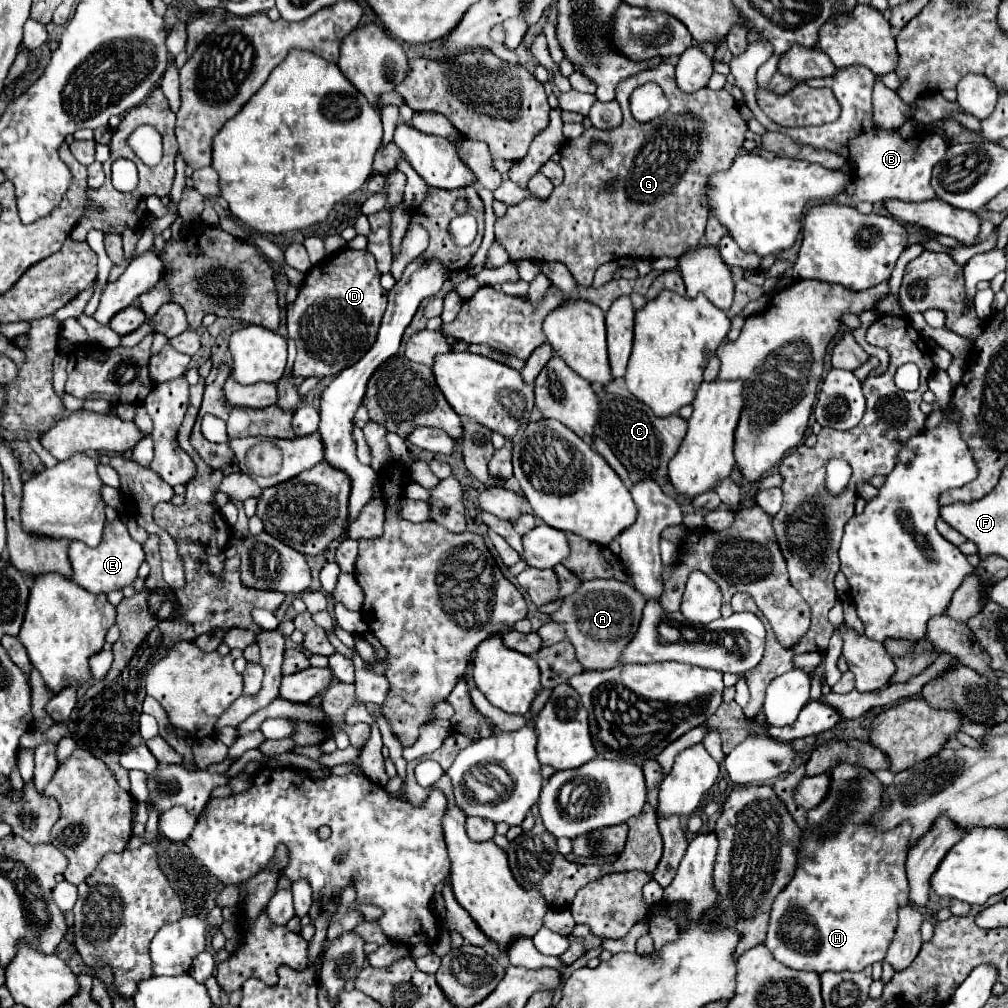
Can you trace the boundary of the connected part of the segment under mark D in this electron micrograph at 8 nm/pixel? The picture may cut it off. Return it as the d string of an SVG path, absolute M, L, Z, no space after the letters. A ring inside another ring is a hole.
M349 247L327 255L305 273L297 299L287 307L287 337L297 345L293 377L335 377L371 349L387 305L379 277L375 257Z

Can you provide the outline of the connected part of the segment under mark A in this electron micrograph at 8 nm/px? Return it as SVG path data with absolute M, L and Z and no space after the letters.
M599 579L585 581L577 593L567 595L561 609L551 613L551 617L565 623L567 639L573 643L577 659L585 669L613 669L615 665L621 665L619 655L639 629L643 607L645 599L633 585L617 579Z

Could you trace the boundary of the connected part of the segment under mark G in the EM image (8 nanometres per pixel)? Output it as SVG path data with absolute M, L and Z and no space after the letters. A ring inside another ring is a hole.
M663 61L655 69L623 79L615 93L615 99L623 111L623 123L611 131L589 127L581 137L565 141L559 161L565 171L565 181L553 189L549 199L541 201L529 197L517 205L507 207L507 213L495 221L495 241L509 253L511 261L559 261L567 265L579 285L587 287L591 285L597 267L607 261L617 261L621 257L681 257L687 247L695 247L701 241L709 217L707 207L703 207L703 191L707 191L705 181L715 171L725 171L745 141L747 125L737 111L735 99L727 91L711 91L709 87L703 87L691 95L679 91L675 85L673 65L669 61ZM647 81L661 85L671 107L663 117L651 123L639 123L629 111L629 95L637 85ZM591 139L609 143L613 149L611 157L605 161L591 161L587 153Z

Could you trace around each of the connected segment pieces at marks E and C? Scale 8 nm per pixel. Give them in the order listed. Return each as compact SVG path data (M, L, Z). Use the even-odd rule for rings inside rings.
M117 519L105 527L103 541L99 547L87 547L85 543L71 543L69 545L69 561L73 565L73 581L91 593L109 593L121 591L123 587L133 587L137 579L137 571L145 561L143 547L135 543L127 531L127 525Z
M607 393L601 397L601 415L595 433L613 449L633 479L663 479L667 477L667 463L687 433L687 421L679 415L659 419L645 403L639 403L639 399Z

